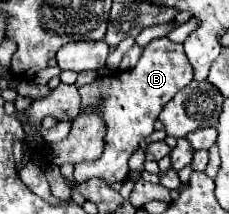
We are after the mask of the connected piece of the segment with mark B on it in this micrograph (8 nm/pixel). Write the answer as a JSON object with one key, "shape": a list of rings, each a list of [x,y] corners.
{"shape":[[[168,37],[154,39],[146,45],[140,61],[130,71],[116,71],[108,79],[96,79],[92,85],[82,85],[78,91],[82,95],[82,111],[86,107],[94,109],[94,99],[102,97],[102,117],[106,121],[106,145],[100,159],[90,163],[74,165],[74,177],[78,183],[100,177],[106,183],[124,181],[128,177],[128,159],[140,147],[140,143],[154,133],[154,123],[162,107],[188,83],[192,81],[192,67],[184,55],[180,43]]]}

